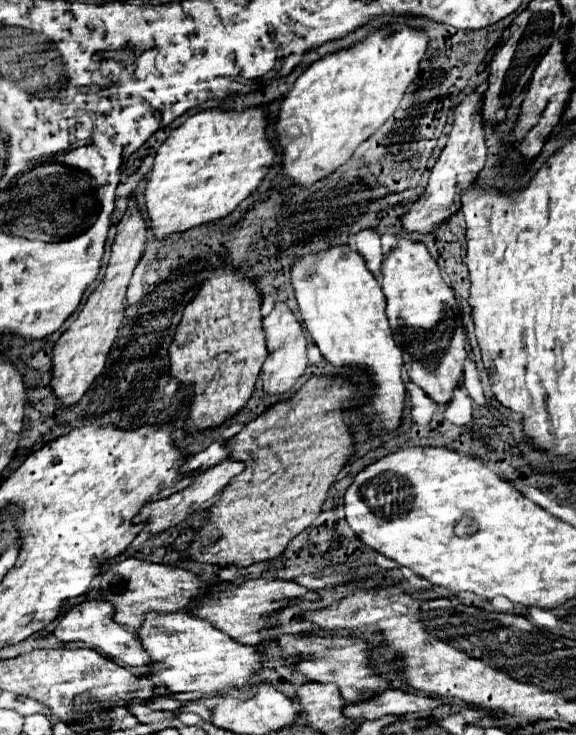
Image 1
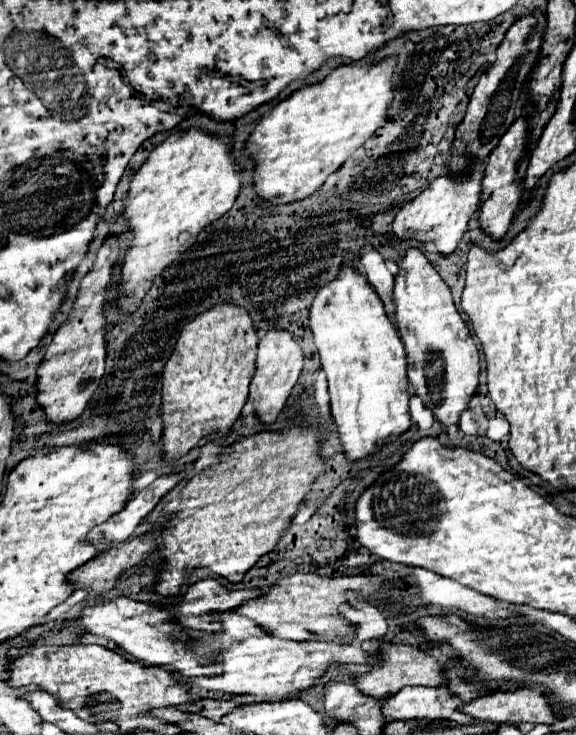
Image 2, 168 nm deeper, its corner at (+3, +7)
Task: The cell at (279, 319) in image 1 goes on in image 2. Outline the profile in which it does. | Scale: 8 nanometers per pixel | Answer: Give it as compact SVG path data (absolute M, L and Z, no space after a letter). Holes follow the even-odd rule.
M272 328L266 332L266 336L258 344L258 360L256 360L256 372L252 376L250 394L252 394L252 408L254 414L260 418L262 424L274 424L282 408L286 406L288 396L292 394L292 388L298 382L298 376L302 372L302 350L296 342L296 338L286 332Z

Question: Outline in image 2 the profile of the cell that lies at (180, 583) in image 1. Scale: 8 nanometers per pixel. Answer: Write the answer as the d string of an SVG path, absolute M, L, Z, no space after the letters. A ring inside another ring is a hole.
M202 580L184 594L182 602L168 606L168 612L180 618L180 624L190 630L222 632L222 624L216 618L220 612L232 612L246 602L246 590L228 590L218 580Z

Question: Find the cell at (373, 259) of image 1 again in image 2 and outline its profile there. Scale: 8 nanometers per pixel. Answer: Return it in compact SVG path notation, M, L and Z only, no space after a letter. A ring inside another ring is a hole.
M364 246L362 248L362 258L360 258L360 266L366 274L366 280L370 282L370 286L376 290L376 294L380 296L380 300L384 302L384 310L388 312L388 318L394 322L394 312L396 312L396 304L392 298L392 288L394 288L394 276L388 272L382 256L372 248L372 246Z

